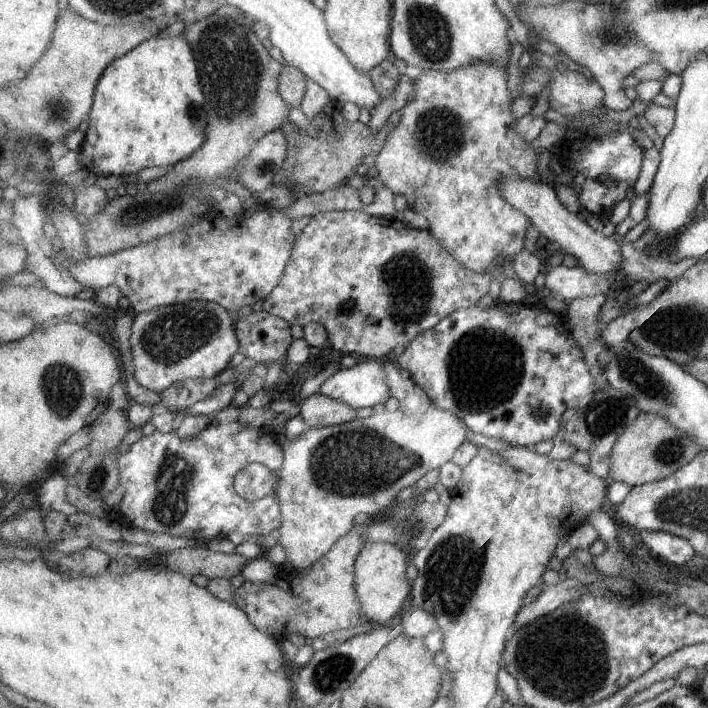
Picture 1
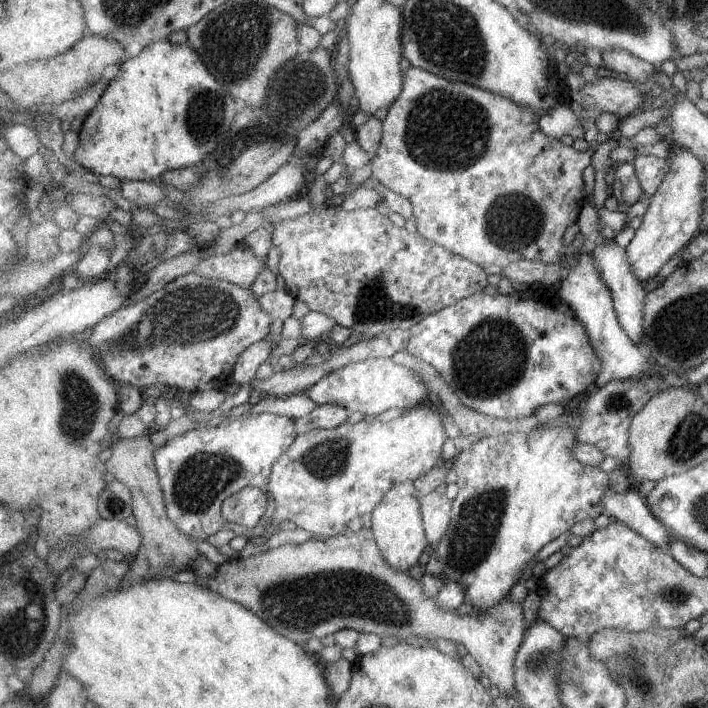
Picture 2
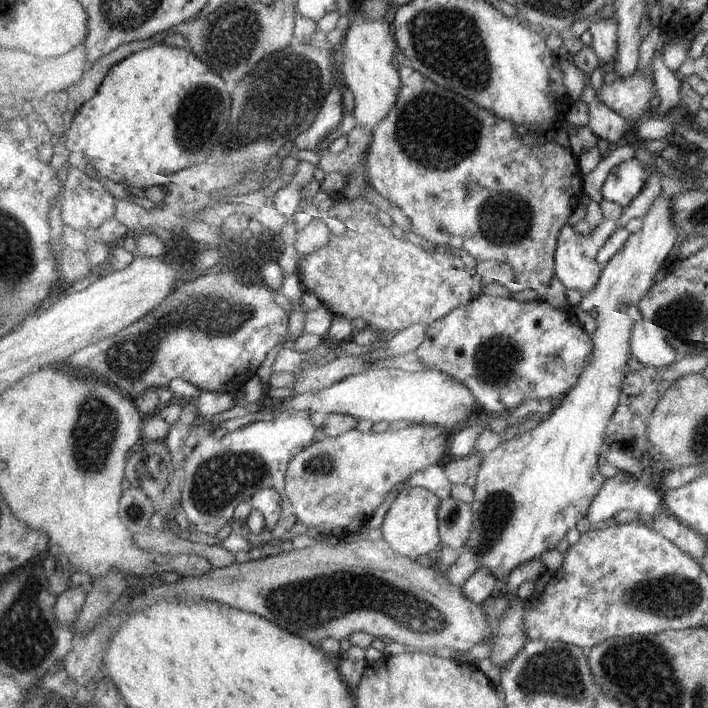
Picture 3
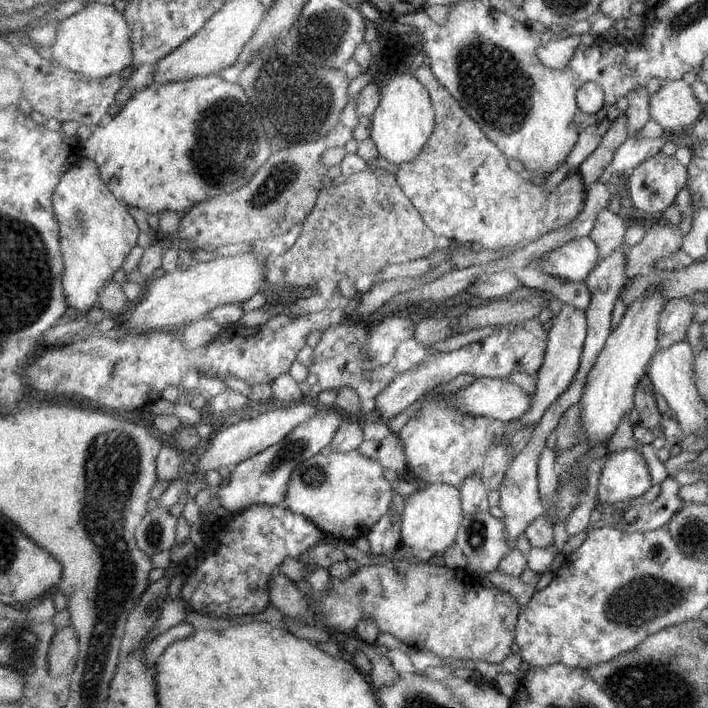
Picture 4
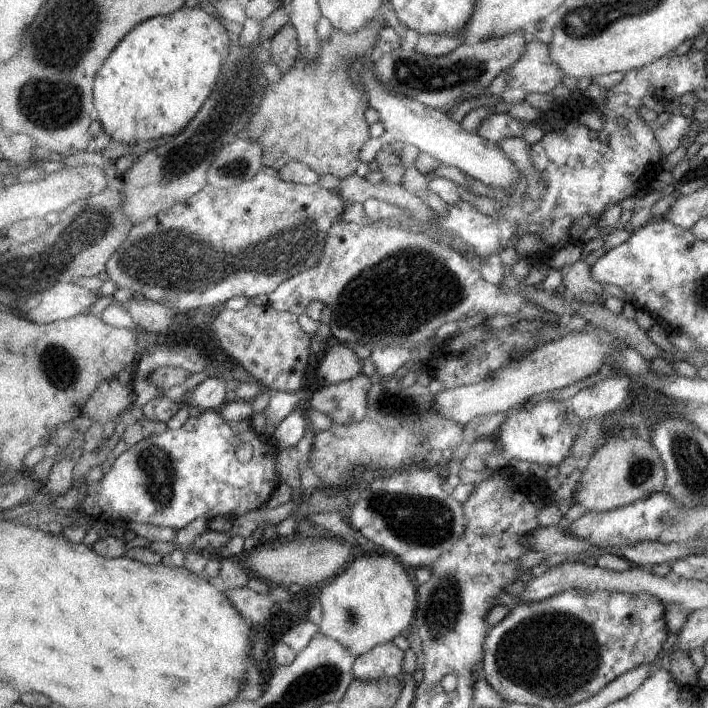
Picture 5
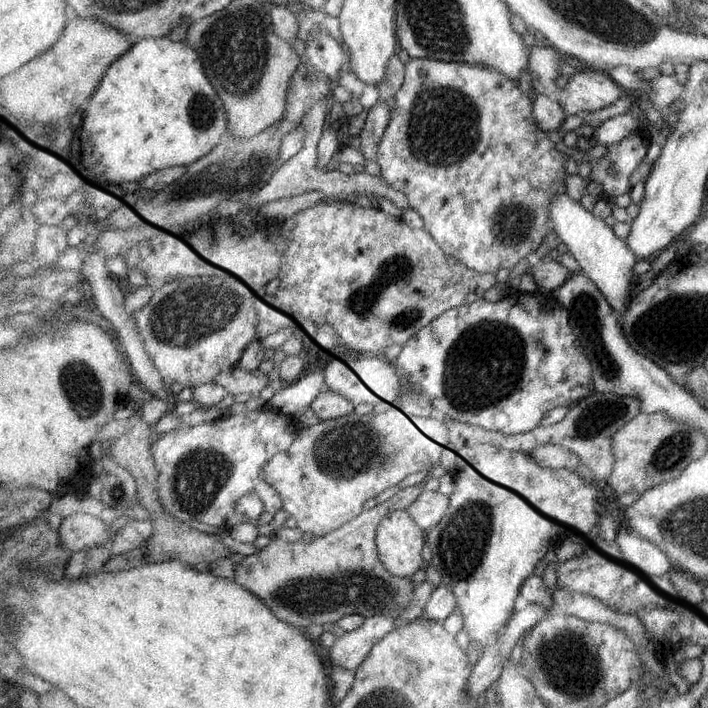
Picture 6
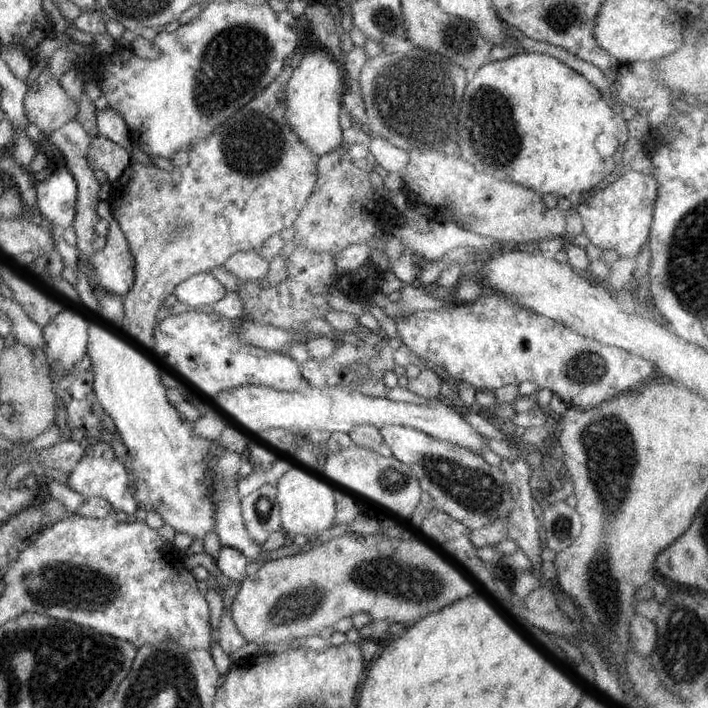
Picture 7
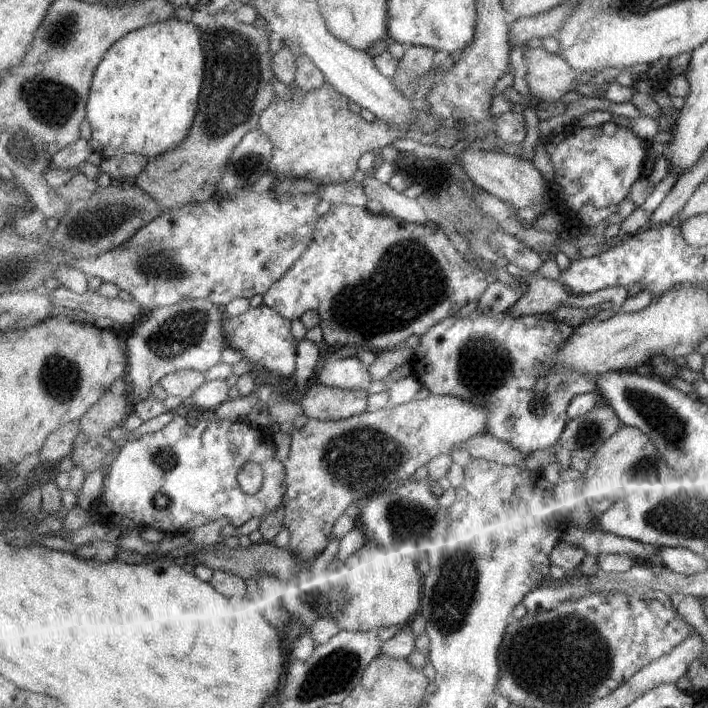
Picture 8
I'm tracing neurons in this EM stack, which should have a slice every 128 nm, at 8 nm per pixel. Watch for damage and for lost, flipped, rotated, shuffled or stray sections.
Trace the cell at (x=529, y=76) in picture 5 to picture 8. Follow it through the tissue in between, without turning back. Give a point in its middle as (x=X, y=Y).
(x=549, y=76)

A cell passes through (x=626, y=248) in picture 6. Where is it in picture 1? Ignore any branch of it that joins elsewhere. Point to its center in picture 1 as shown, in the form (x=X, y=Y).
(x=592, y=250)

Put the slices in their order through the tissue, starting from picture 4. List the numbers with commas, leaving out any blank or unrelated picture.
4, 7, 3, 2, 6, 1, 8, 5

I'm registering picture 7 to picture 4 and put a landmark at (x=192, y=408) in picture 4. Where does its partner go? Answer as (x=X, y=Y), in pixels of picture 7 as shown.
(x=520, y=404)

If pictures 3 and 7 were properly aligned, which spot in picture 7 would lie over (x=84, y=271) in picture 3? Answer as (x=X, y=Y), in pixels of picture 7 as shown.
(x=628, y=274)

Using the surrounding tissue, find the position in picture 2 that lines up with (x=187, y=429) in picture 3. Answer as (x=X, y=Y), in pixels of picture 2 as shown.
(x=178, y=427)

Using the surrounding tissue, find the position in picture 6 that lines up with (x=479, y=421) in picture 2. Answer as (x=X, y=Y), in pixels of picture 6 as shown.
(x=468, y=427)

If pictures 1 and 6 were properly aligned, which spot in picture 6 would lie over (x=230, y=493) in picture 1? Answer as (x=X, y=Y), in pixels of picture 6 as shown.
(x=245, y=481)

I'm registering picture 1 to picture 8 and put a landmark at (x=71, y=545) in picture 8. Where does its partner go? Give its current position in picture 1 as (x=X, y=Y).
(x=71, y=552)

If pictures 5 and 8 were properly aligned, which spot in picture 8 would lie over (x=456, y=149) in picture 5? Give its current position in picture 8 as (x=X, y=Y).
(x=450, y=150)

